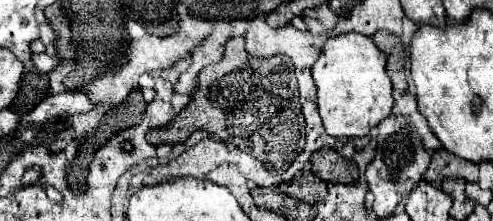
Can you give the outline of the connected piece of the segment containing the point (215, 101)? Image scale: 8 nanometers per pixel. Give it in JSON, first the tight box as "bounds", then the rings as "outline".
{"bounds":[147,38,305,174],"outline":[[[231,38],[225,44],[223,58],[199,72],[197,90],[191,96],[191,102],[171,120],[171,124],[151,130],[147,140],[155,146],[165,142],[179,144],[195,130],[203,128],[255,156],[271,174],[281,174],[305,144],[303,122],[291,60],[287,56],[273,56],[267,60],[253,58],[245,52],[243,38]]]}

